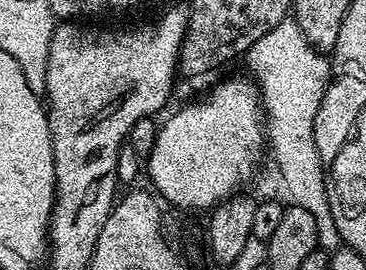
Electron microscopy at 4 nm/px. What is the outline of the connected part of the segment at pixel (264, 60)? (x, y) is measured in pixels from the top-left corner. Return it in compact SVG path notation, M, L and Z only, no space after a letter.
M287 21L281 23L280 25L276 25L276 29L272 29L268 33L264 33L264 37L260 41L256 41L256 45L252 45L250 47L249 52L254 55L254 64L251 65L250 71L255 80L257 80L258 90L262 96L262 106L266 108L264 113L264 131L268 136L268 151L275 155L278 158L278 171L282 174L282 183L286 186L286 191L291 195L293 206L295 207L303 207L304 209L308 209L308 213L312 213L313 215L318 216L318 245L319 248L327 249L328 251L335 251L339 244L342 243L342 238L340 237L340 233L335 229L336 221L332 221L332 209L328 206L326 201L326 176L324 174L323 168L320 166L320 160L318 158L318 150L316 149L316 145L314 144L314 136L312 134L312 128L314 125L314 118L316 117L316 113L318 112L318 105L321 103L322 98L324 97L324 93L326 92L326 86L330 83L330 75L328 72L331 70L332 63L329 58L323 52L317 51L315 47L310 45L310 42L304 37L304 33L300 33L300 29L297 25L292 21Z

